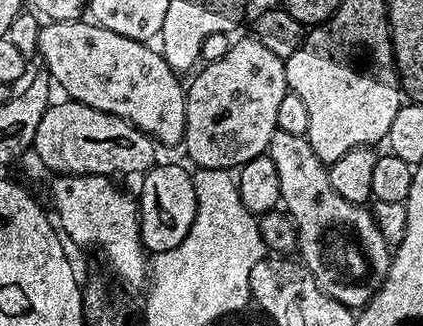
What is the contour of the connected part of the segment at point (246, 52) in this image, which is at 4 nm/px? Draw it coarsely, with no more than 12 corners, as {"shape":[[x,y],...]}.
{"shape":[[251,35],[186,86],[192,166],[268,152],[289,91]]}

